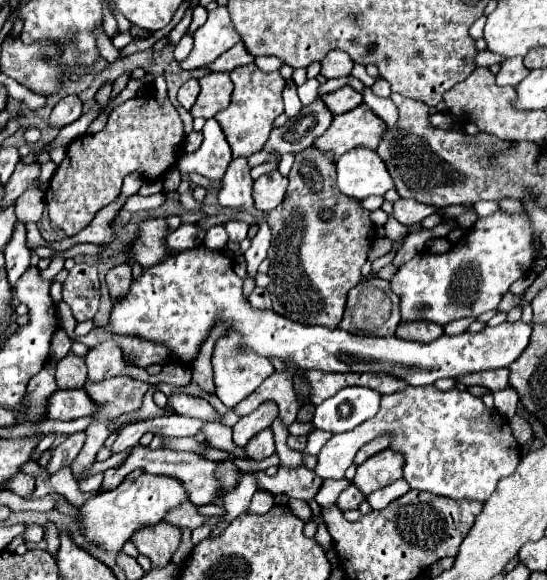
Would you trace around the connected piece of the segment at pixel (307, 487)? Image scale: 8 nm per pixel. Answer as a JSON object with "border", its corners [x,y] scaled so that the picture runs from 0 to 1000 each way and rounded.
{"border":[[[558,802],[547,805],[510,805],[506,819],[492,822],[484,819],[484,812],[470,812],[463,816],[470,826],[470,843],[481,843],[495,853],[525,853],[525,857],[539,857],[539,860],[554,860],[565,864],[576,857],[576,850],[587,840],[587,826],[576,819],[576,812],[561,809]]]}

